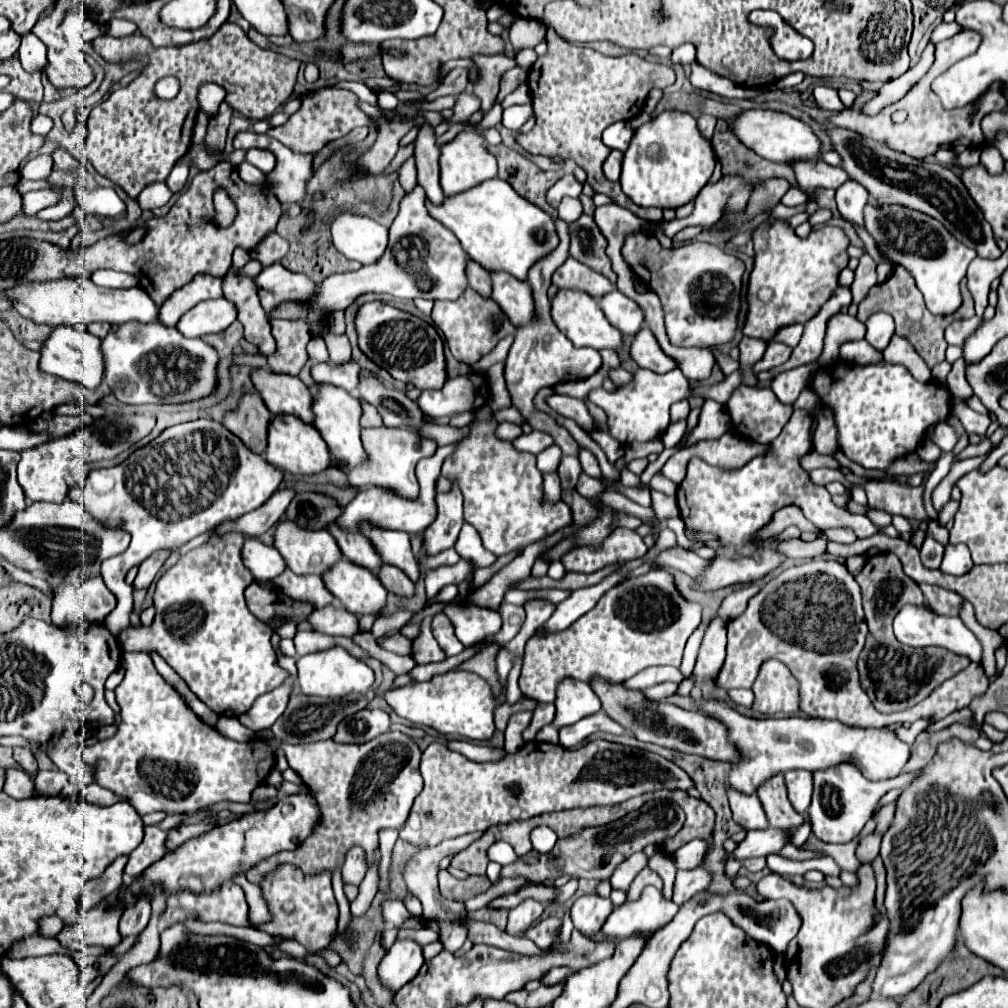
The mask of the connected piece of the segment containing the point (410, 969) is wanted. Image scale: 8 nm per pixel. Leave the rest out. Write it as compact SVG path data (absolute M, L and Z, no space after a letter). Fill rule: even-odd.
M396 939L394 945L388 949L386 957L382 959L378 967L378 975L386 987L392 991L398 991L402 985L412 981L420 967L424 965L422 957L422 945L418 945L412 939Z

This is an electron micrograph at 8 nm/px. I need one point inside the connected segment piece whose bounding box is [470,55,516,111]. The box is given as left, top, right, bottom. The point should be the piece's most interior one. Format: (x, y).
(490, 67)

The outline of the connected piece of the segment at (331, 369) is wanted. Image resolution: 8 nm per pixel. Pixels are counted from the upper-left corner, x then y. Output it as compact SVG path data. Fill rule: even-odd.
M350 359L342 365L332 365L332 363L316 363L312 365L312 379L314 381L326 381L336 387L342 387L346 391L354 391L358 387L358 375L360 375L360 365Z

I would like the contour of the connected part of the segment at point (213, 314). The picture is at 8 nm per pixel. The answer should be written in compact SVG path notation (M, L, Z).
M220 297L202 301L196 307L192 307L186 315L182 315L176 327L184 337L202 337L208 333L224 331L230 323L236 321L236 315L236 305Z

